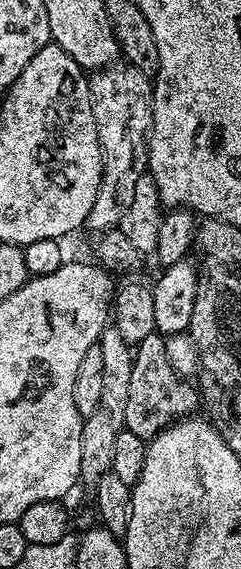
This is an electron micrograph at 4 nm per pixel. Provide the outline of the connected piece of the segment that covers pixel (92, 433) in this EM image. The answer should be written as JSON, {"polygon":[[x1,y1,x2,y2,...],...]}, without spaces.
{"polygon":[[105,328,100,333,99,345,103,359,102,398,94,412,85,417,82,428,82,472,81,479,88,484,96,483,102,475,109,473,114,460,114,444,118,444,118,432,124,430,126,399,130,397,130,372,134,350,116,329]]}

